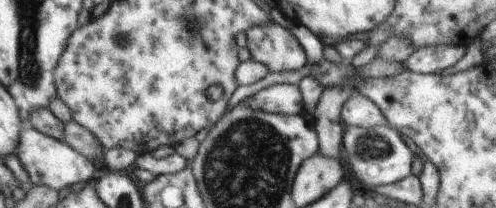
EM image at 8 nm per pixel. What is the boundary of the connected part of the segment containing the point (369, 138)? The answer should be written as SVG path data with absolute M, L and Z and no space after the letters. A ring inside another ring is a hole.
M387 124L365 129L359 126L344 127L342 144L345 147L355 177L364 184L389 185L411 174L413 153L400 133Z

